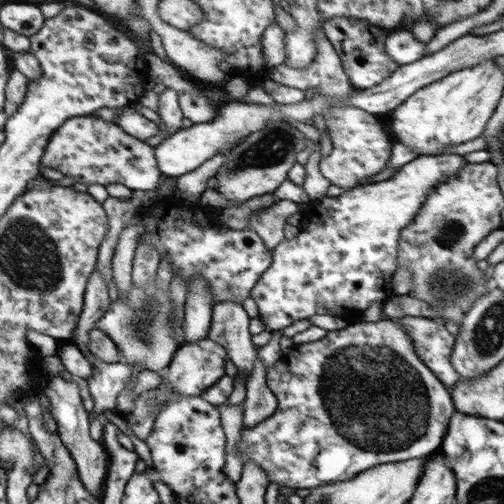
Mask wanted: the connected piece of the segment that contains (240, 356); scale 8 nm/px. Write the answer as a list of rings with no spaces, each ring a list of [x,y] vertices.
[[[220,301],[213,306],[213,317],[208,339],[223,346],[228,359],[238,368],[238,376],[244,375],[245,384],[254,370],[257,351],[248,330],[250,316],[242,303]]]

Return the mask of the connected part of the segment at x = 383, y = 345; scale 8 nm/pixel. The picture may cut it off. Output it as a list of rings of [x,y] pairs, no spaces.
[[[351,318],[351,322],[343,329],[328,331],[324,338],[317,341],[301,342],[294,346],[289,355],[283,355],[278,362],[272,364],[272,368],[268,368],[265,380],[278,402],[277,410],[256,427],[243,428],[242,438],[237,446],[239,459],[243,464],[245,460],[250,459],[254,464],[260,466],[271,483],[275,482],[280,487],[286,486],[294,490],[298,488],[311,489],[322,483],[350,480],[363,470],[370,469],[371,466],[428,457],[439,451],[444,436],[447,434],[450,418],[454,416],[456,411],[454,403],[452,403],[451,388],[442,384],[436,375],[426,367],[426,364],[418,359],[409,334],[399,324],[391,322],[390,319],[381,319],[378,322],[359,322],[355,318]]]

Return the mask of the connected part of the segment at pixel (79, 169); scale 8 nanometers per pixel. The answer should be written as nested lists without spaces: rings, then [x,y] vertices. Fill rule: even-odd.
[[[90,114],[69,118],[50,137],[42,155],[43,164],[38,177],[44,177],[43,167],[59,170],[76,180],[76,186],[90,184],[124,184],[131,190],[155,190],[164,176],[154,157],[155,144],[130,136],[114,122],[104,121]]]

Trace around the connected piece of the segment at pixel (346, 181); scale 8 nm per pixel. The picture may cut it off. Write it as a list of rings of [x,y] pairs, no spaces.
[[[336,103],[323,112],[325,125],[332,143],[332,151],[326,158],[319,161],[319,171],[334,186],[352,189],[365,185],[366,178],[382,172],[390,161],[393,136],[386,132],[381,117],[370,114],[354,105],[339,105]]]

